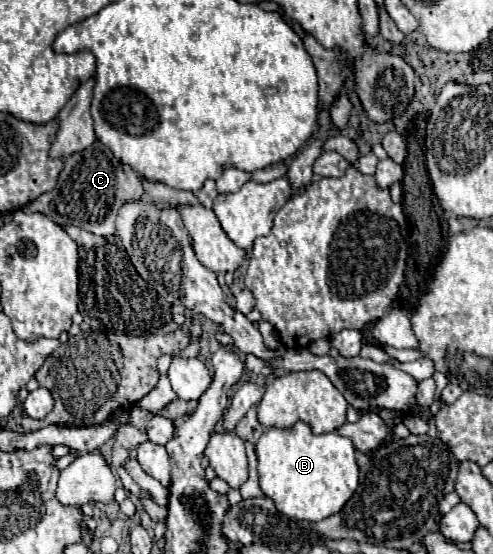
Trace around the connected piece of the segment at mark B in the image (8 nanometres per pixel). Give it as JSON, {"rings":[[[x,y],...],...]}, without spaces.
{"rings":[[[296,422],[286,430],[268,428],[256,444],[260,488],[284,516],[320,522],[340,512],[358,488],[360,470],[354,454],[356,448],[350,438],[336,432],[314,434],[308,422]]]}

